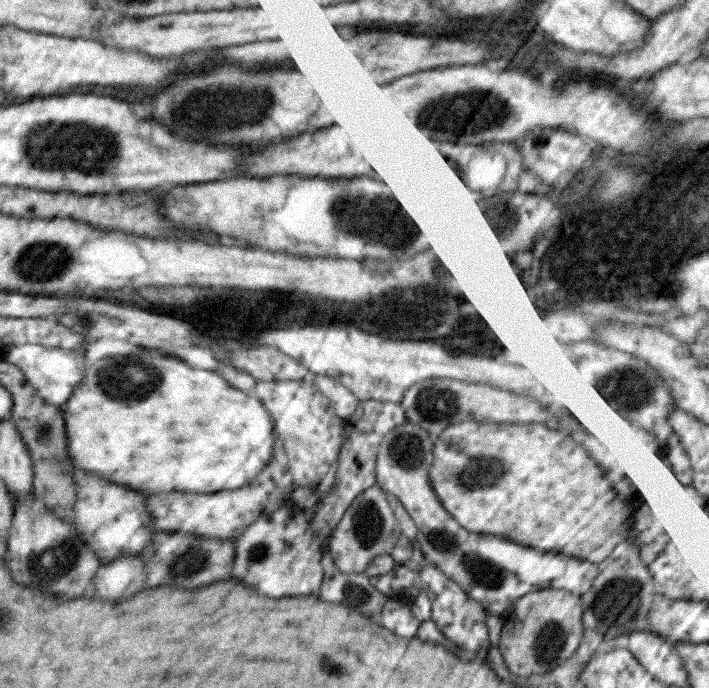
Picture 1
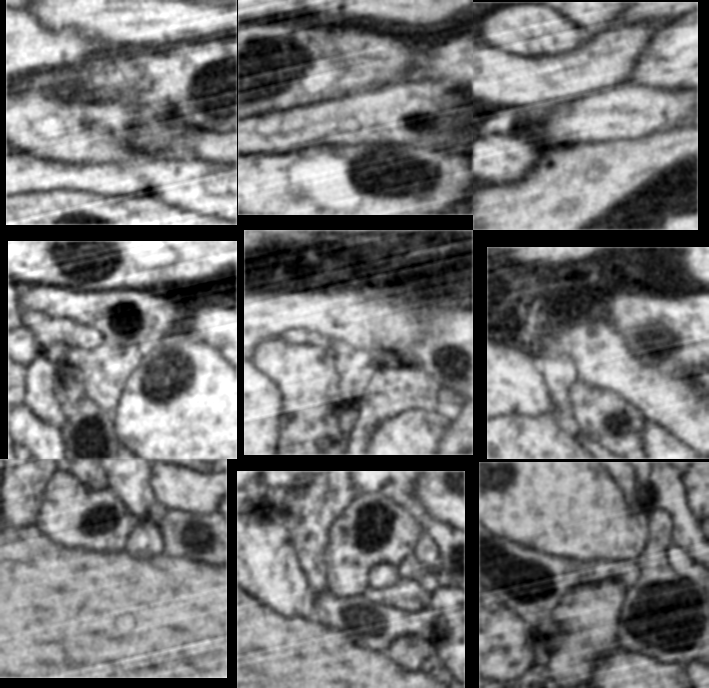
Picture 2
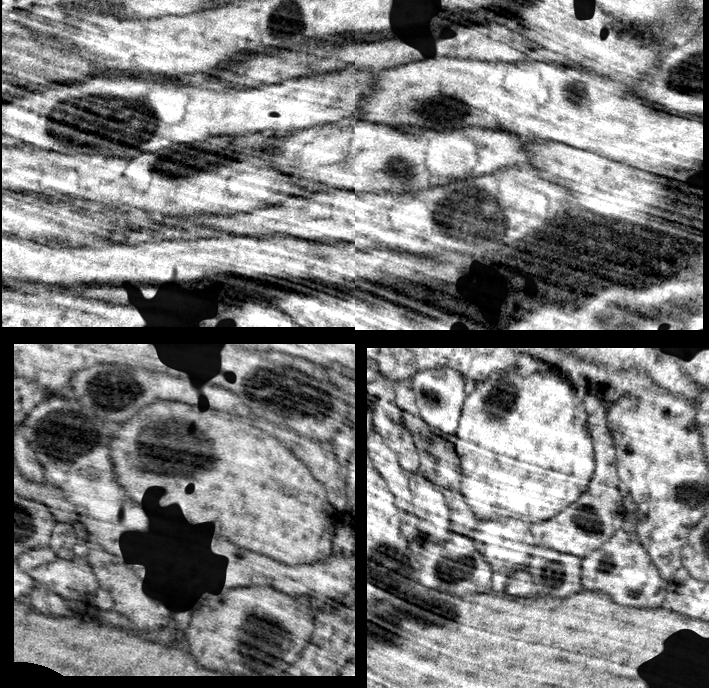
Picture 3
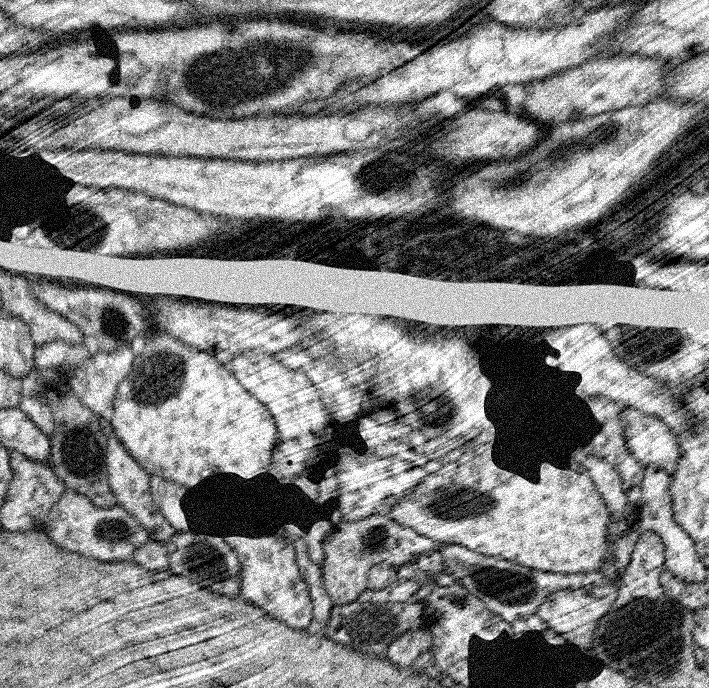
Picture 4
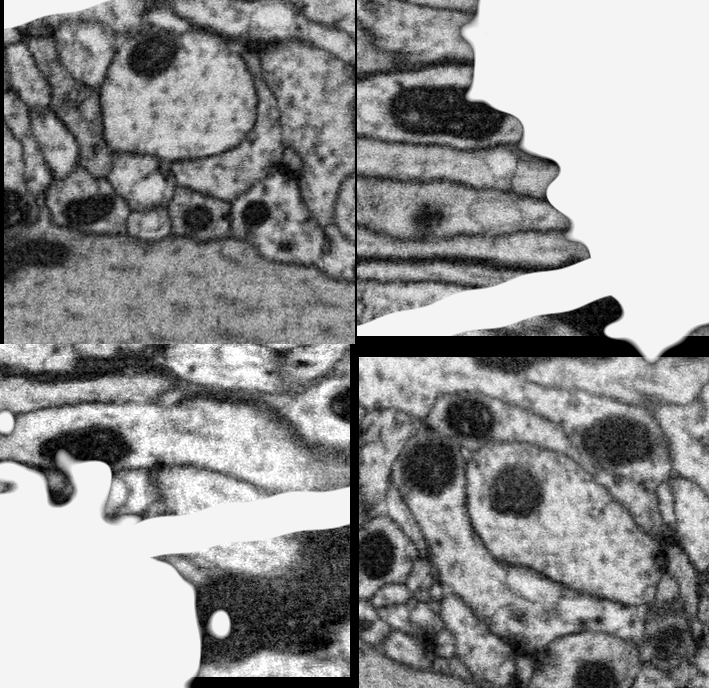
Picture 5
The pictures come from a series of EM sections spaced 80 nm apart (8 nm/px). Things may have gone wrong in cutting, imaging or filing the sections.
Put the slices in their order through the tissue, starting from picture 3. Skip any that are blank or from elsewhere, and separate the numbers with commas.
3, 5, 1, 2, 4

